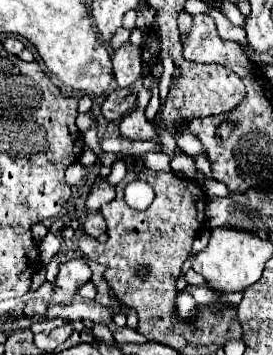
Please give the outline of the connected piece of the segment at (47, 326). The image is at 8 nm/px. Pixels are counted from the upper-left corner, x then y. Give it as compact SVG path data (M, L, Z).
M53 319L53 321L49 321L49 323L33 323L33 325L31 325L31 331L33 331L33 333L49 333L49 331L53 331L53 329L57 329L57 327L65 325L65 323L71 323L71 321Z

